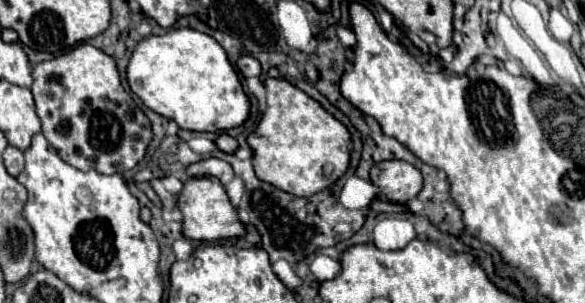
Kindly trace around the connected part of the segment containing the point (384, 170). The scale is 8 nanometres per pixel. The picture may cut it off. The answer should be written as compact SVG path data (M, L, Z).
M404 160L378 162L370 170L370 180L380 194L394 204L406 204L422 190L422 174Z

